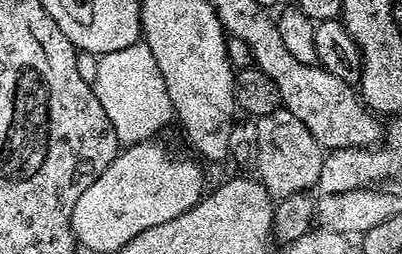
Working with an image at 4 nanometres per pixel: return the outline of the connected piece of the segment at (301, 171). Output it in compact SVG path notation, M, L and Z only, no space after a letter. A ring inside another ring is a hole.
M284 108L260 117L254 124L255 162L259 165L257 178L271 197L280 200L310 191L321 176L325 150L310 134L309 129Z

